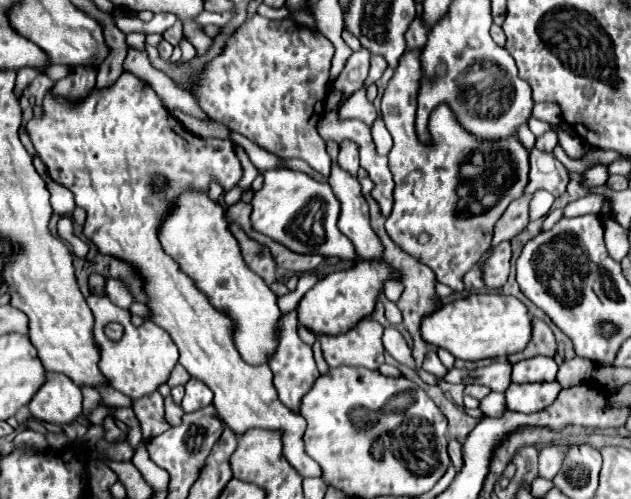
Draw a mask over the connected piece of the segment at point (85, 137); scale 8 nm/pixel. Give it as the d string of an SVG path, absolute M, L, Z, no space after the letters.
M124 70L120 79L104 91L92 91L78 105L68 105L64 99L52 99L46 95L44 99L44 115L42 119L30 119L26 125L28 137L36 149L36 155L46 163L50 177L68 187L74 193L74 201L78 207L86 211L86 225L82 233L88 241L92 241L102 255L112 255L120 261L126 261L134 267L134 271L144 281L144 293L148 297L148 321L160 325L170 333L172 341L180 349L180 365L196 379L204 381L214 393L214 405L218 409L220 419L236 433L244 433L250 427L264 429L282 429L284 431L284 457L302 477L320 477L320 465L308 457L304 451L304 417L292 413L284 407L276 395L272 385L272 371L268 365L252 367L242 361L240 353L232 341L232 323L228 317L212 309L204 293L200 293L192 279L186 277L178 265L162 251L158 229L160 221L164 221L168 207L172 201L180 197L180 193L192 191L208 191L212 181L218 181L224 191L230 191L242 177L242 167L234 151L234 143L228 139L202 139L184 129L184 125L168 113L162 105L154 89L132 73Z

